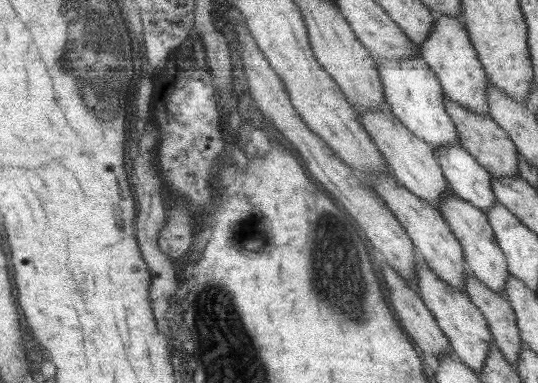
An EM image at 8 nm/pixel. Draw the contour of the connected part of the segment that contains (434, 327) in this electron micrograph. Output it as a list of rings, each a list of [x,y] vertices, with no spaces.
[[[385,264],[382,270],[385,278],[385,284],[389,288],[391,295],[391,304],[395,307],[395,312],[399,313],[399,320],[403,323],[403,328],[408,336],[420,346],[420,349],[425,354],[431,354],[435,358],[443,356],[443,354],[449,354],[449,356],[456,356],[451,343],[445,333],[439,327],[437,319],[433,316],[433,313],[427,308],[427,305],[423,302],[423,299],[419,296],[418,292],[411,288],[403,276],[399,276],[399,272],[395,272],[394,268]]]

